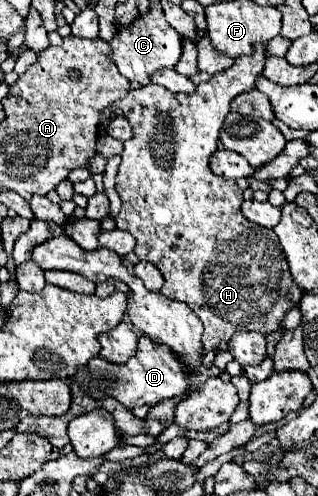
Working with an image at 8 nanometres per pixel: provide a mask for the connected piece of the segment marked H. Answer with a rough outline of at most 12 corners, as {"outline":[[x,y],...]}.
{"outline":[[265,45],[191,95],[151,83],[115,223],[205,349],[301,299],[275,231],[209,169]]}

